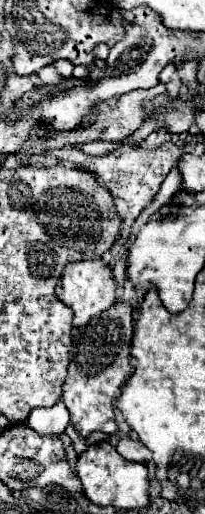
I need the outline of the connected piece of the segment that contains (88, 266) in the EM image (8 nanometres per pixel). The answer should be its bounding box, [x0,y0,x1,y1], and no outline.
[57,259,117,327]

